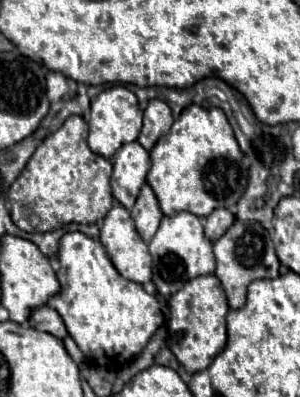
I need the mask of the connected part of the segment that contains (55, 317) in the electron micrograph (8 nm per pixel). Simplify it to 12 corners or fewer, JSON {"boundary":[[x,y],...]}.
{"boundary":[[50,307],[34,309],[28,325],[64,339],[62,317]]}

